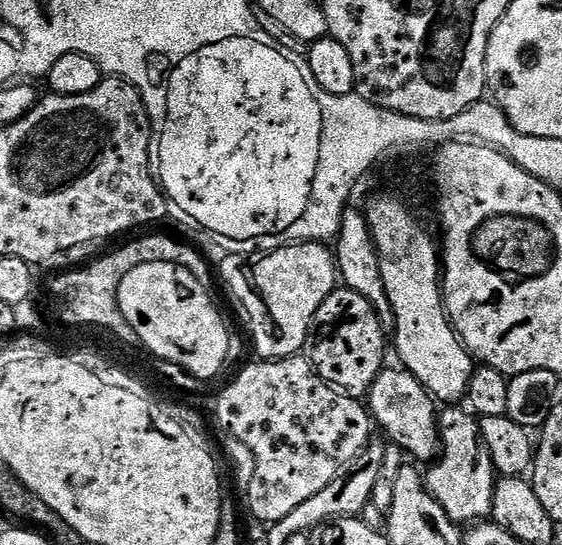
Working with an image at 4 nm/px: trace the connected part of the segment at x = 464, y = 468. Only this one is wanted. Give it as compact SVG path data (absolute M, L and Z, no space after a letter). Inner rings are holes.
M448 408L439 415L440 452L427 467L428 491L442 504L446 516L457 524L475 524L492 517L494 488L498 475L490 460L490 452L480 439L480 423L467 409Z

